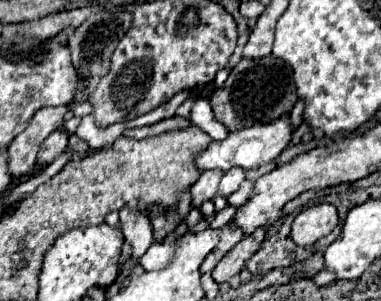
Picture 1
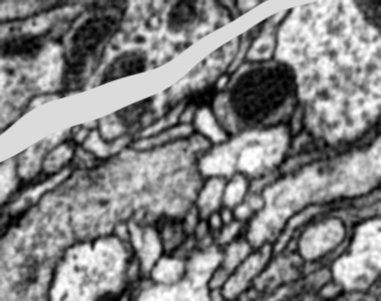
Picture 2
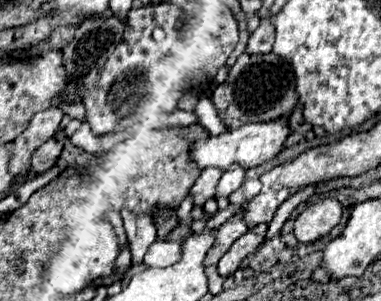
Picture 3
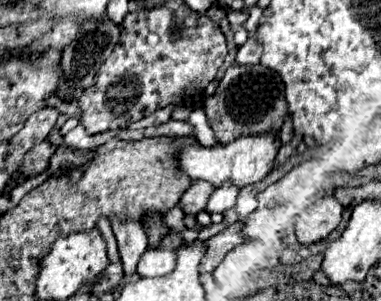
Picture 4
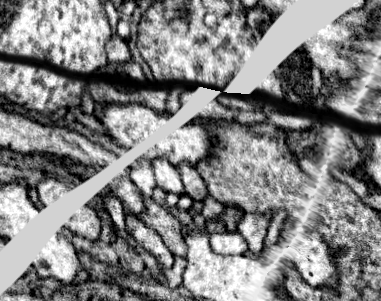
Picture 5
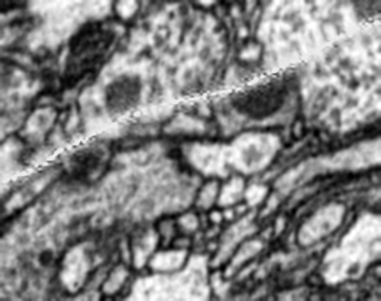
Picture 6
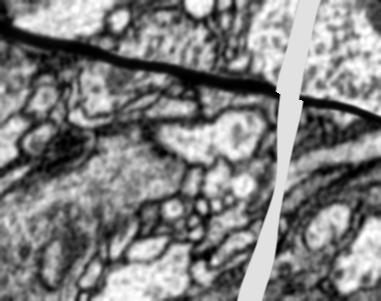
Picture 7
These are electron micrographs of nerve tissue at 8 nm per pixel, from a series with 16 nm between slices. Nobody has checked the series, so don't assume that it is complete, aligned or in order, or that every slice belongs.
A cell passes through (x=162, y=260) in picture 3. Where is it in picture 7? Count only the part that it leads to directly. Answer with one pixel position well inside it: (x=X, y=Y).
(x=142, y=250)

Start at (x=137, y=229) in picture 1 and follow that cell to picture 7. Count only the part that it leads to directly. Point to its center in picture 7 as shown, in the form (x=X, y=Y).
(x=120, y=240)

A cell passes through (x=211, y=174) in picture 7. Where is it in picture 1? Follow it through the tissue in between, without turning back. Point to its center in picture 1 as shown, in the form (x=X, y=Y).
(x=233, y=179)

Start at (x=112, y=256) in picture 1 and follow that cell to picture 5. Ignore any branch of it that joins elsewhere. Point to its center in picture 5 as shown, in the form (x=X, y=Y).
(x=306, y=251)

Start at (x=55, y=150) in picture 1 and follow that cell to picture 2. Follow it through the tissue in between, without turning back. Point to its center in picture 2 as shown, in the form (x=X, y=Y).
(x=58, y=158)

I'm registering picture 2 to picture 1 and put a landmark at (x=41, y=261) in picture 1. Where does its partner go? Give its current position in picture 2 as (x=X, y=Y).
(x=50, y=274)

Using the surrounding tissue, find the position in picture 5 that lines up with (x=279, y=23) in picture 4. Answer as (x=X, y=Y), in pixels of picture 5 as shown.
(x=88, y=19)

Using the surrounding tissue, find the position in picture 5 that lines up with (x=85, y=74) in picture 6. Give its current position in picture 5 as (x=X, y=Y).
(x=295, y=94)

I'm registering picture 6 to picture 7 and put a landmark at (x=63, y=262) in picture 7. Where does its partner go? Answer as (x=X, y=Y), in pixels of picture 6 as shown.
(x=84, y=268)

